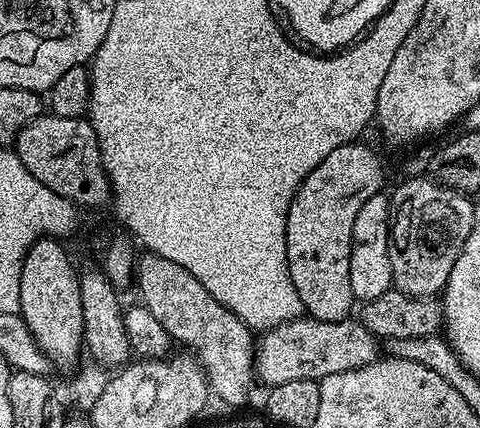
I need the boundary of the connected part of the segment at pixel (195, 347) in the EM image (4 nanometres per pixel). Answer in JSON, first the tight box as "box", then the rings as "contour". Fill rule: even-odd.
{"box":[135,255,255,405],"contour":[[[145,255],[142,261],[140,258],[135,265],[135,285],[141,288],[140,304],[145,305],[147,311],[151,311],[151,315],[159,319],[159,323],[163,323],[163,331],[167,331],[169,338],[175,339],[176,344],[178,341],[179,344],[186,345],[189,348],[186,350],[197,358],[209,381],[212,396],[216,400],[218,397],[225,405],[243,404],[253,389],[253,381],[255,382],[254,330],[244,325],[230,309],[220,305],[207,291],[207,287],[203,287],[203,283],[199,283],[195,275],[191,275],[191,271],[187,271],[179,263],[171,263],[171,259],[152,255]]]}

